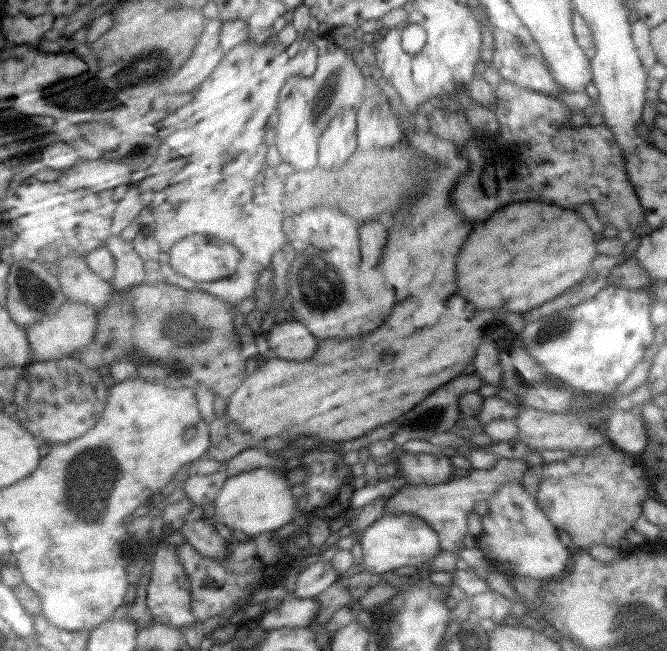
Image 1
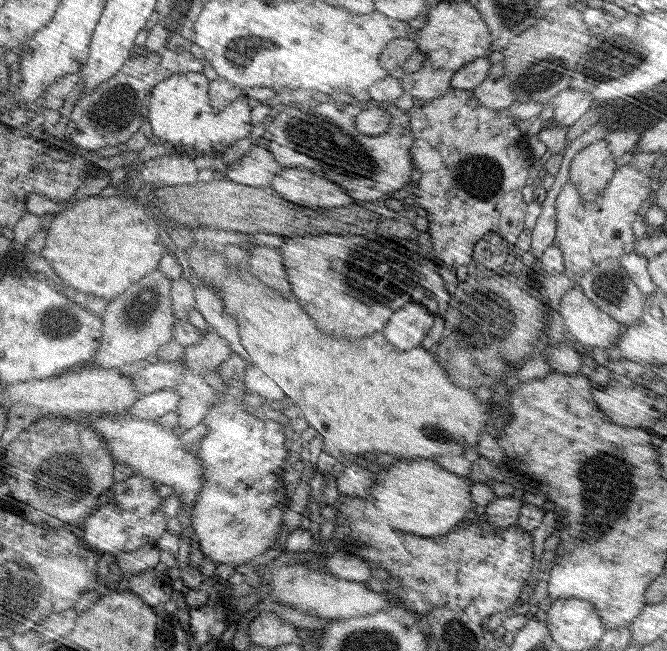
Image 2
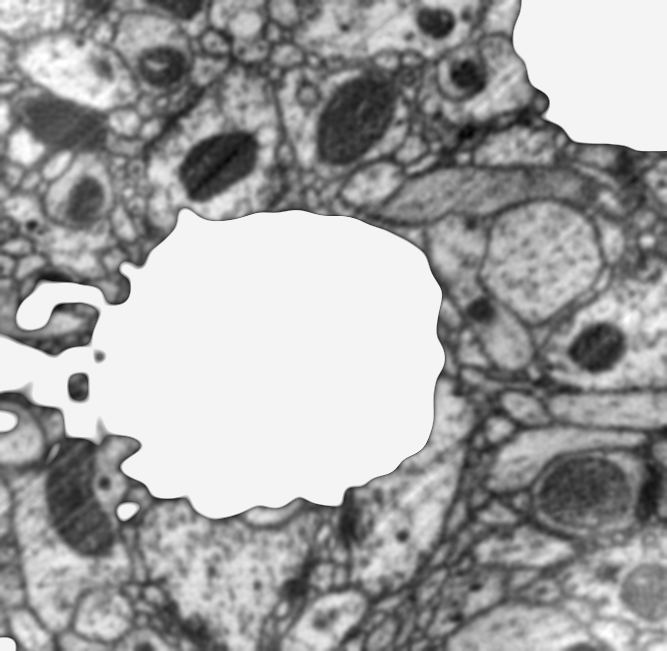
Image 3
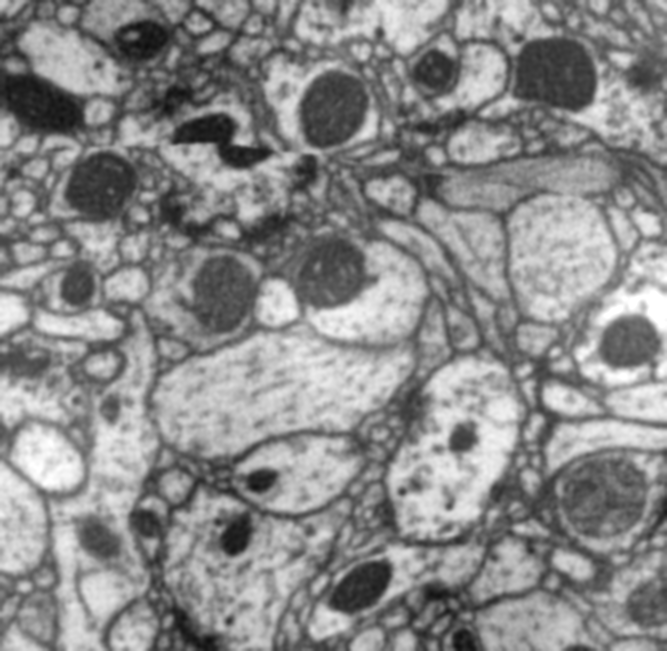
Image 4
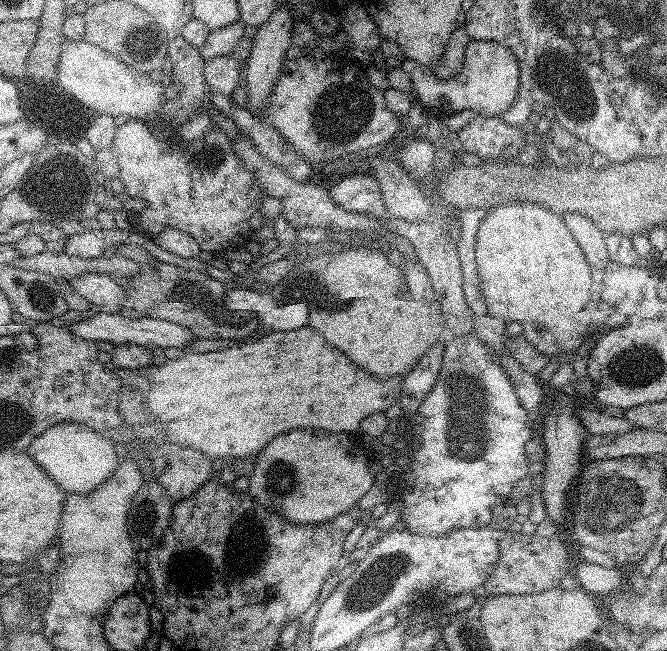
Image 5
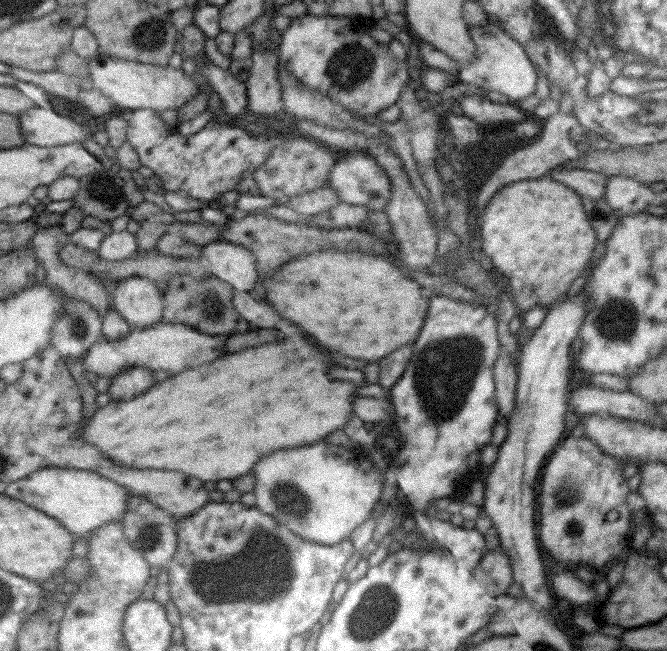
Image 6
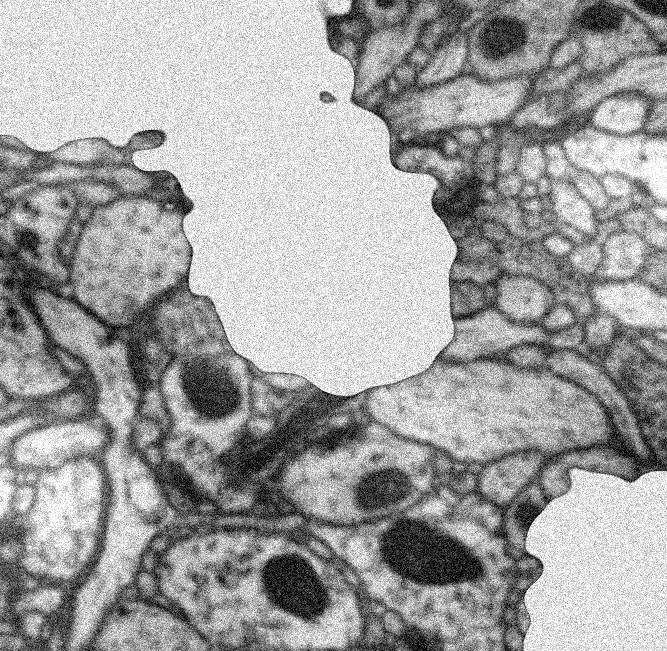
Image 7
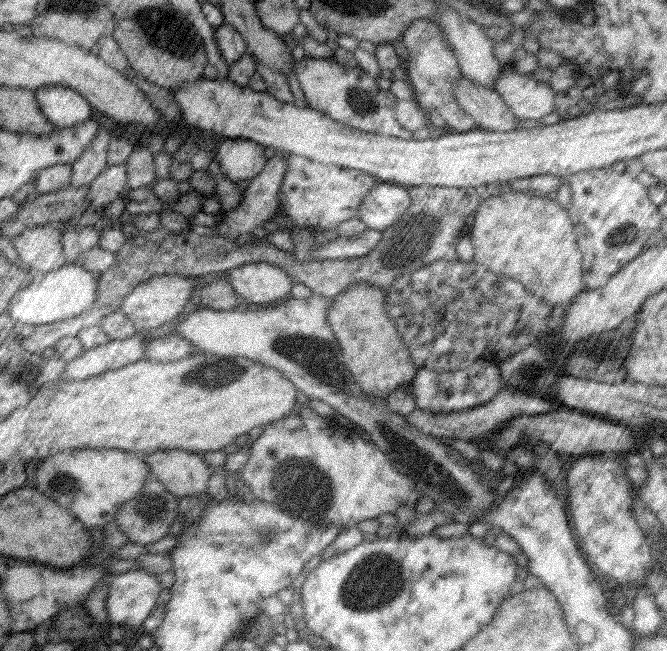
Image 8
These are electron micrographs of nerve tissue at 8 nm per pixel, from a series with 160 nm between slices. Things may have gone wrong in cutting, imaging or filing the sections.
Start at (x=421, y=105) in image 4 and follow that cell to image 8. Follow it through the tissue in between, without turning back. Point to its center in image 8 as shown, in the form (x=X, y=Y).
(x=531, y=100)

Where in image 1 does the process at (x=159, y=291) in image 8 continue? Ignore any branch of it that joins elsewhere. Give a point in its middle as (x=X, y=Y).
(x=75, y=327)

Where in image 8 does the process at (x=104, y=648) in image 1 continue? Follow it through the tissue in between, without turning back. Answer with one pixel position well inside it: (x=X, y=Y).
(x=134, y=596)

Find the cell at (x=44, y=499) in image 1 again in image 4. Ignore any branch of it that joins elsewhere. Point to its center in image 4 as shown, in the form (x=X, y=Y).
(x=101, y=569)

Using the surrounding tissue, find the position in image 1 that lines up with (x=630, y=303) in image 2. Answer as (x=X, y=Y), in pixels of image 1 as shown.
(x=27, y=310)

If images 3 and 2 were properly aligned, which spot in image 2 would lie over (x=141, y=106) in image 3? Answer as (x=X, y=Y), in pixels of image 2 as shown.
(x=548, y=107)

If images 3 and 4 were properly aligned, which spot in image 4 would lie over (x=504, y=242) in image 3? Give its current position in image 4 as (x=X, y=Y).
(x=523, y=240)

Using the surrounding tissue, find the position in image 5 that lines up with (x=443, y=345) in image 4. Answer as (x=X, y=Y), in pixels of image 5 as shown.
(x=442, y=359)

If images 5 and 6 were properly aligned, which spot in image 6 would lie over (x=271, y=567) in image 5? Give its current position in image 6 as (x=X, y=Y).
(x=280, y=572)

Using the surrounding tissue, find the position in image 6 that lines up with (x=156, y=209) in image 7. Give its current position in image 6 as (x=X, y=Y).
(x=509, y=186)

